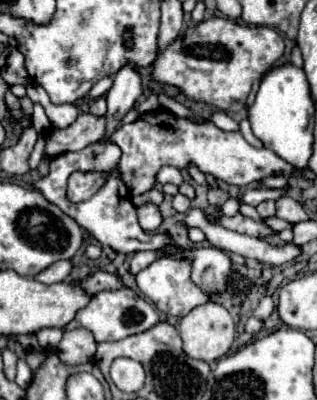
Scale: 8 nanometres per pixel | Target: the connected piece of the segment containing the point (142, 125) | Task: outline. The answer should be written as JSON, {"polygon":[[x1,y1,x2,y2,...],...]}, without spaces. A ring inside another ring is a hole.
{"polygon":[[162,107,158,111,150,111,148,115,140,115,134,123,118,127,110,135,110,139,122,151,120,167,116,167,116,171,120,171,120,179,128,183,132,195,142,195,150,191,156,183,156,173,164,165,172,165,178,169,188,169,190,165,196,165,202,173,210,173,216,181,238,187,270,177,274,171,294,175,294,167,288,161,280,159,274,151,268,151,266,147,252,147,240,133,226,133,218,129,212,121,196,123,178,117]]}

